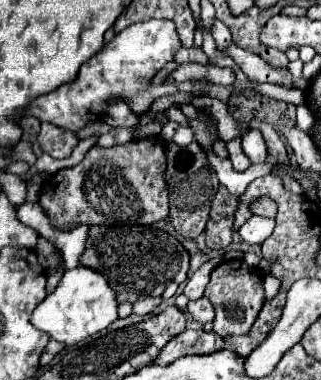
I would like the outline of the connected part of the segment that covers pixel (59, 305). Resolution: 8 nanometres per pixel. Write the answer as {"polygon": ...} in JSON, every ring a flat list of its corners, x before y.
{"polygon":[[75,267,63,273,57,289,47,295,47,299,33,311,31,323,45,331,51,339,65,345,75,345,81,339,87,339,109,327,117,319,117,305,115,291,101,273,89,267]]}

